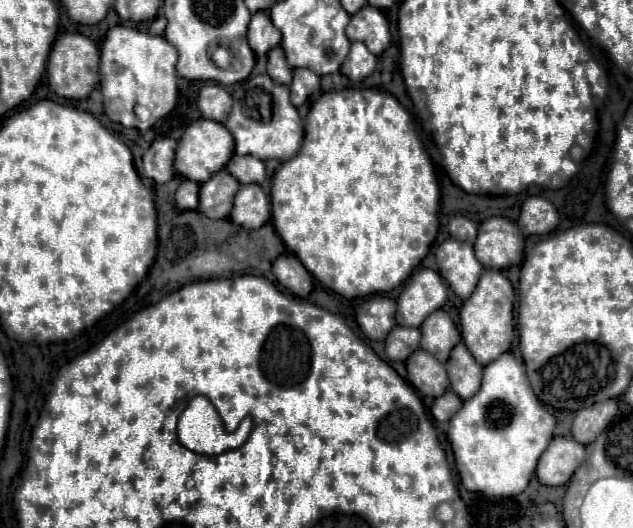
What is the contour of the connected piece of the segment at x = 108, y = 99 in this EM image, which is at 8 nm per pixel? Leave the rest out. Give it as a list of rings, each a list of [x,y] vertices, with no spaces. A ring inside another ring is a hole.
[[[116,25],[108,29],[100,47],[100,91],[104,99],[104,111],[110,121],[124,127],[136,127],[140,131],[150,129],[158,119],[166,117],[178,101],[178,75],[176,75],[176,49],[164,39],[132,27]],[[136,105],[150,109],[150,119],[140,121],[134,113]]]

